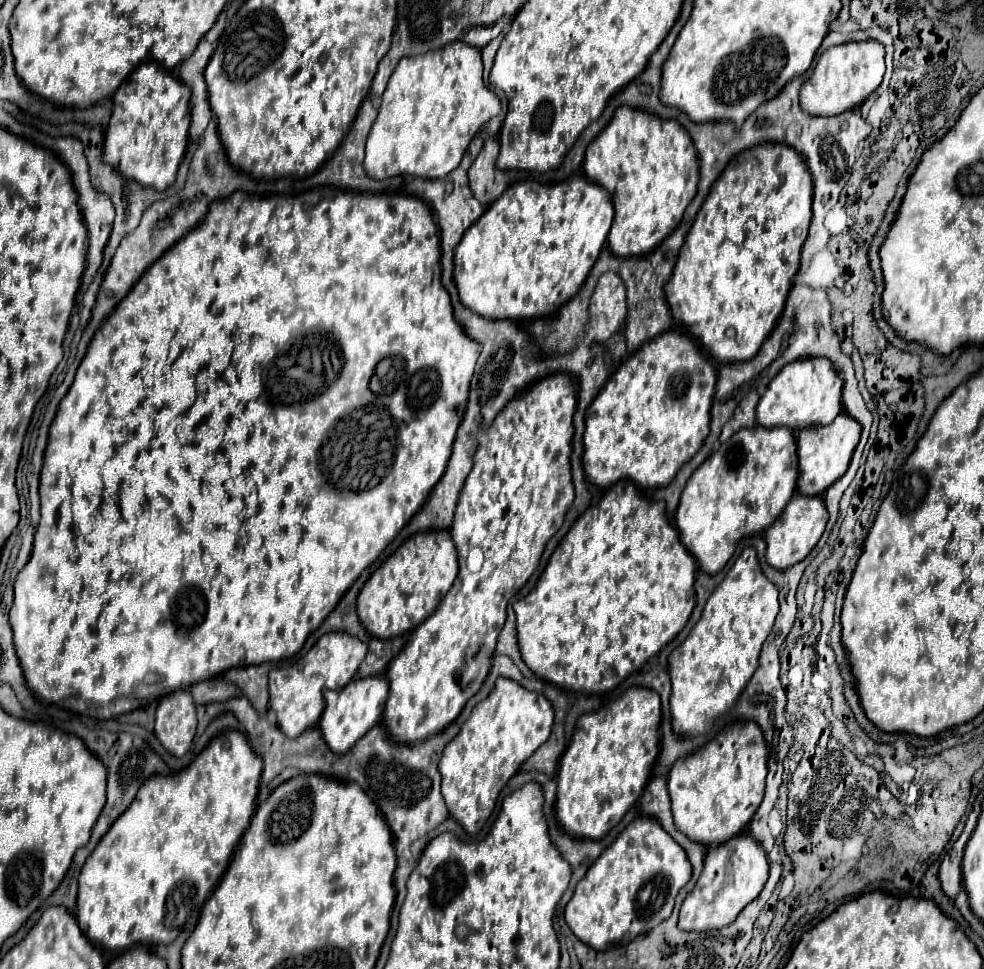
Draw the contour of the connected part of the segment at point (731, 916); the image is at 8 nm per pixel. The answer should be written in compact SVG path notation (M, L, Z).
M740 834L722 846L710 848L704 858L704 870L680 908L678 926L682 930L714 930L732 924L742 908L762 892L766 880L768 858L752 836Z

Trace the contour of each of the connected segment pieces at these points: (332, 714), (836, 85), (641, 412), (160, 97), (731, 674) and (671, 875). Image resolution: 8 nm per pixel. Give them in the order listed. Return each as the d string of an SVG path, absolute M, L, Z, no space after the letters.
M384 676L356 678L342 690L326 690L324 698L326 698L326 708L322 712L318 728L330 750L336 754L344 754L354 746L354 742L362 738L362 734L366 734L366 730L378 724L388 698L388 680Z
M876 40L866 42L848 42L828 48L812 72L812 76L802 84L800 106L808 114L834 116L842 110L860 106L882 82L884 76L884 46Z
M664 332L656 338L652 338L650 342L644 342L640 346L640 350L636 350L604 384L604 388L598 392L598 396L592 400L590 408L586 410L586 430L584 430L584 454L582 454L582 462L584 462L584 472L588 482L600 486L600 488L608 488L618 480L632 480L642 488L660 488L660 486L668 486L668 482L676 476L676 472L682 468L684 462L688 462L702 446L704 438L710 432L710 406L712 406L712 396L716 390L716 370L714 366L700 354L696 342L690 342L690 336L682 336L678 332Z
M142 62L114 94L114 110L104 134L102 160L122 176L166 190L178 172L178 164L188 144L190 128L190 88L170 76L158 62Z
M744 548L726 578L710 594L688 638L668 656L672 682L670 716L678 738L706 734L714 720L728 714L758 668L758 656L778 614L778 590L762 574L754 548Z
M640 816L618 834L578 882L574 896L566 904L564 920L594 950L622 946L672 914L676 894L690 876L692 866L682 846L654 818Z

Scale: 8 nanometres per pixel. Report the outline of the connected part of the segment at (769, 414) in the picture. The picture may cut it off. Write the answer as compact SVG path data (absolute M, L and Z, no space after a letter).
M802 358L786 364L768 384L756 408L760 426L786 426L802 430L806 426L828 426L842 412L842 378L826 358Z

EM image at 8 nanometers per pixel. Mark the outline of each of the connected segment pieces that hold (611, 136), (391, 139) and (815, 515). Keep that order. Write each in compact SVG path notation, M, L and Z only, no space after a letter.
M622 106L612 122L590 142L584 158L584 174L602 186L614 204L614 222L608 234L608 246L614 256L638 256L652 252L682 220L686 206L696 196L698 156L688 132L676 120L662 120L654 114Z
M454 42L434 54L402 58L390 76L386 92L382 94L378 118L366 142L366 174L374 180L384 180L400 174L416 174L430 180L444 178L460 166L460 160L480 126L498 116L498 112L500 100L484 86L482 80L482 58L478 48L466 46L464 42Z
M794 494L792 500L788 502L788 506L784 508L784 512L780 514L780 518L766 530L766 560L770 566L774 566L776 570L786 570L794 564L798 564L800 560L804 560L810 550L818 544L820 536L824 534L828 522L828 512L826 506L822 502L820 496L802 496L802 494Z

